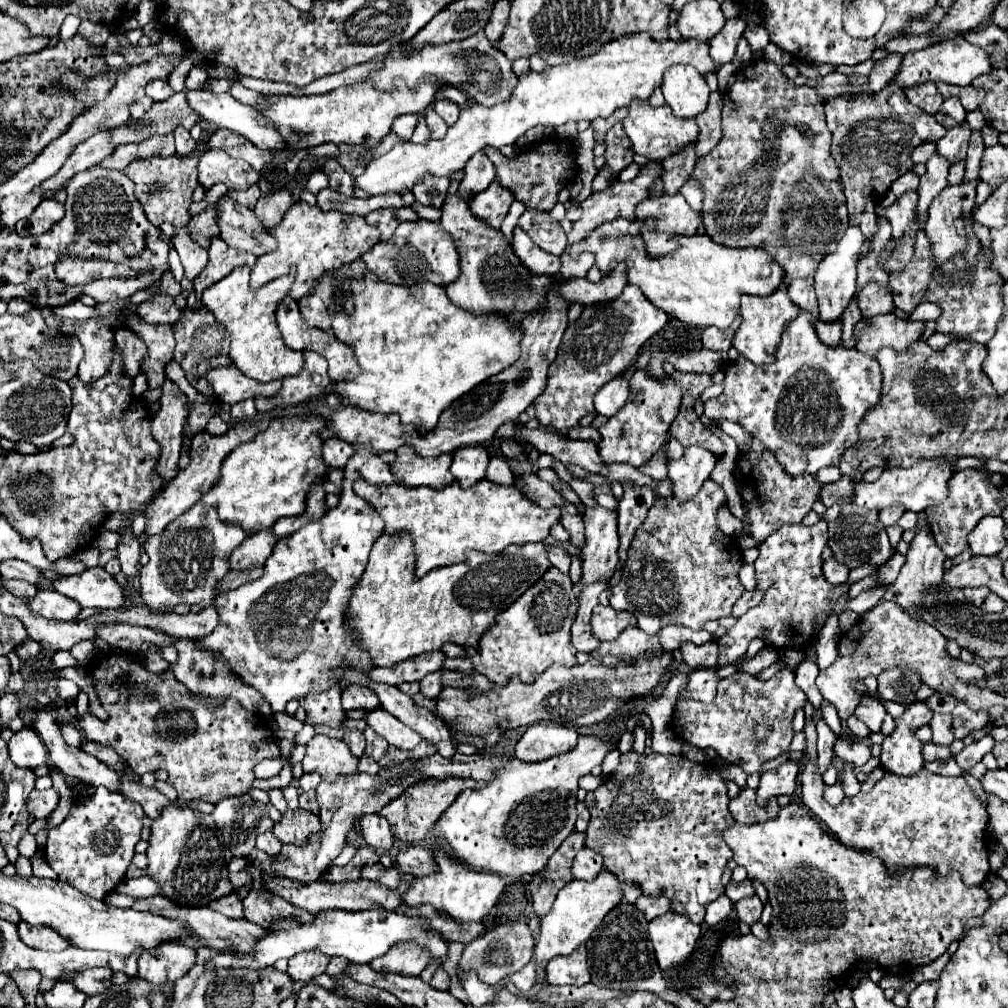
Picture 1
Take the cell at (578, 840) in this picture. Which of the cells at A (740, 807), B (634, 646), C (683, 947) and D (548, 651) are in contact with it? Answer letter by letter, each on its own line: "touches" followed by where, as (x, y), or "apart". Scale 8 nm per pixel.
A: apart
B: apart
C: apart
D: apart

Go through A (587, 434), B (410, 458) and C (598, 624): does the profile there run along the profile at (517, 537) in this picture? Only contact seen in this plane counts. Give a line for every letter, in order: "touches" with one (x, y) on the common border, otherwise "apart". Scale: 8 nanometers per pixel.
A: apart
B: touches (423, 486)
C: apart

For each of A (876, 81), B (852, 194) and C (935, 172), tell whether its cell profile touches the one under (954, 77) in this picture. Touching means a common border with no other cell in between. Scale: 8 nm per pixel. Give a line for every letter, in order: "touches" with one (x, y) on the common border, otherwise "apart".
A: touches (898, 69)
B: touches (897, 85)
C: apart

